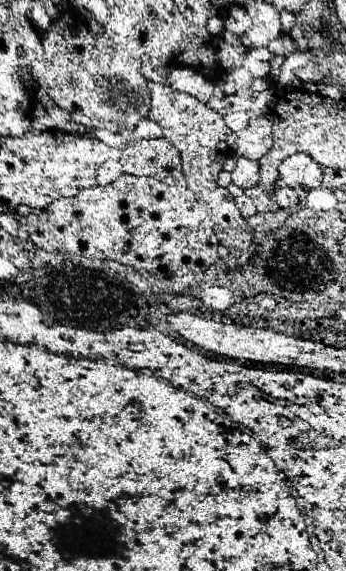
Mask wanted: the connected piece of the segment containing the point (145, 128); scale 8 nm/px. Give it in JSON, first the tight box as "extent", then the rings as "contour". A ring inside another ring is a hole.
{"extent":[133,116,161,138],"contour":[[[139,116],[139,122],[137,122],[137,126],[133,128],[133,134],[135,134],[137,138],[159,138],[159,136],[161,136],[161,128],[159,128],[155,122],[151,122],[149,118]]]}

